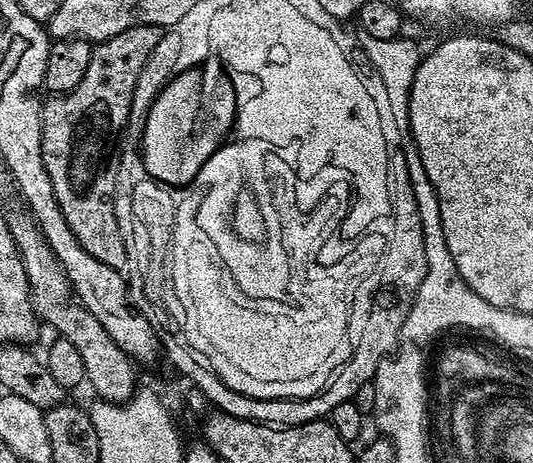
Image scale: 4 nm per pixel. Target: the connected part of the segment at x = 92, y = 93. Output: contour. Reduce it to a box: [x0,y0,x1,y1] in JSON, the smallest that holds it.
[41,26,163,270]

